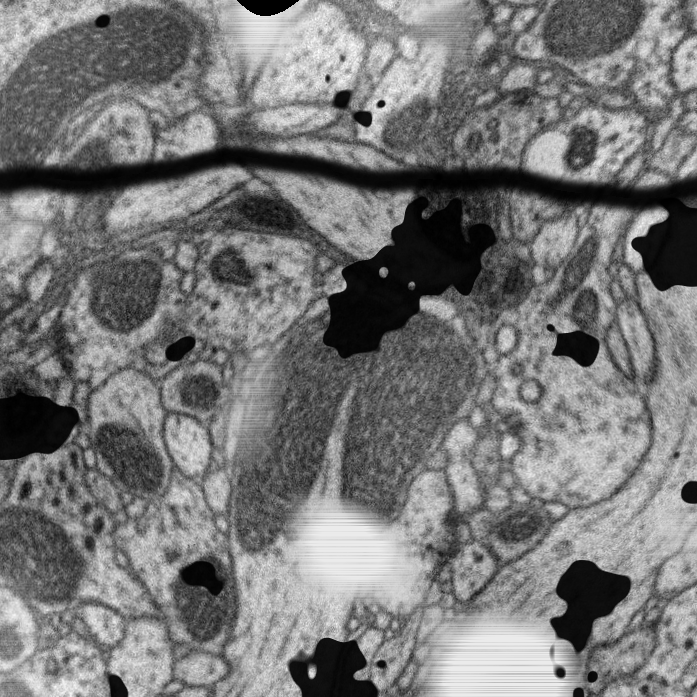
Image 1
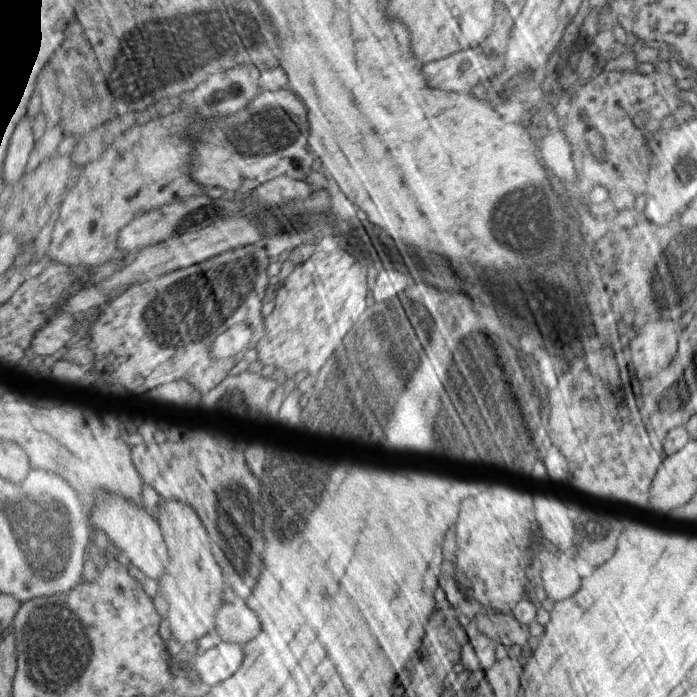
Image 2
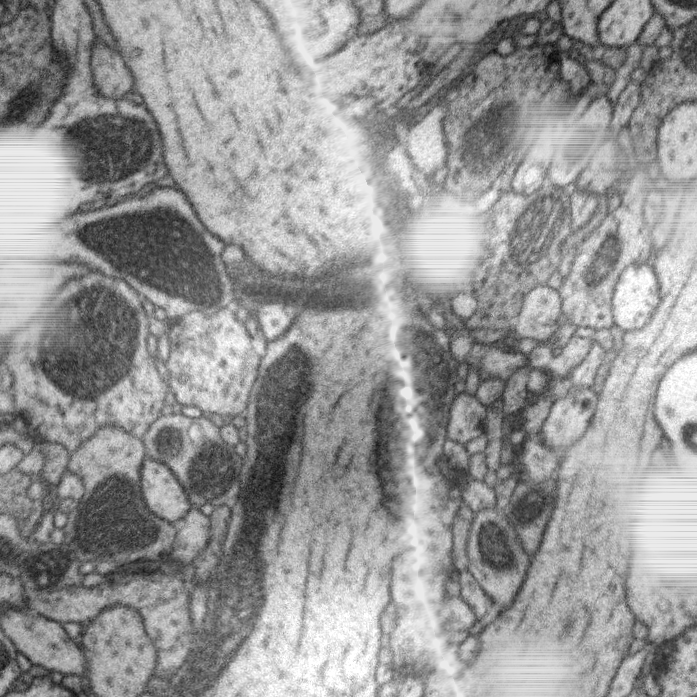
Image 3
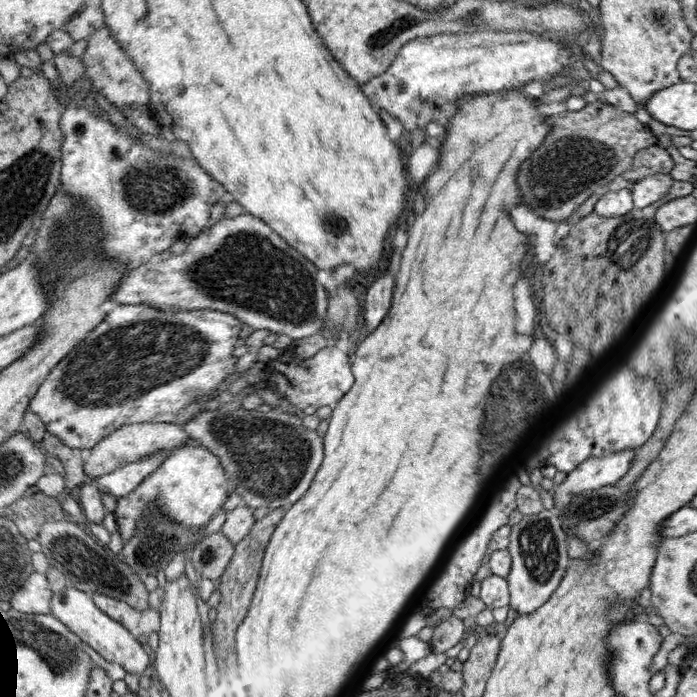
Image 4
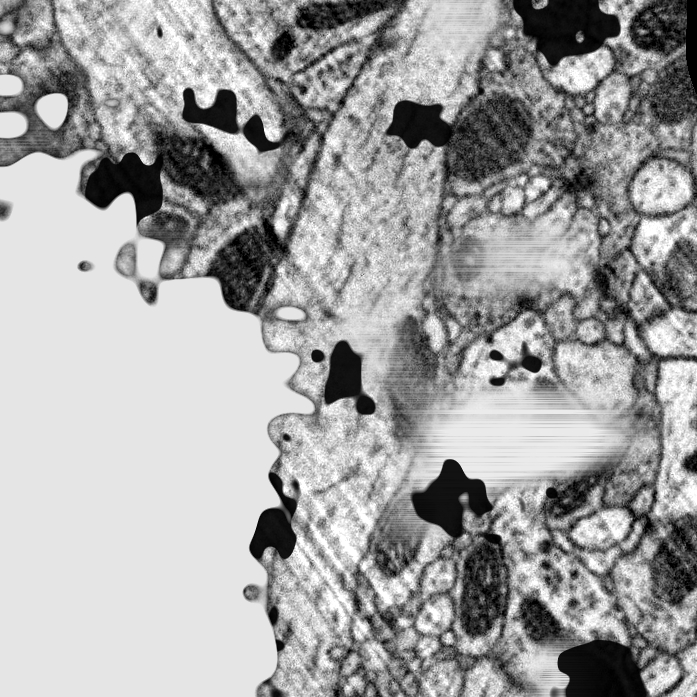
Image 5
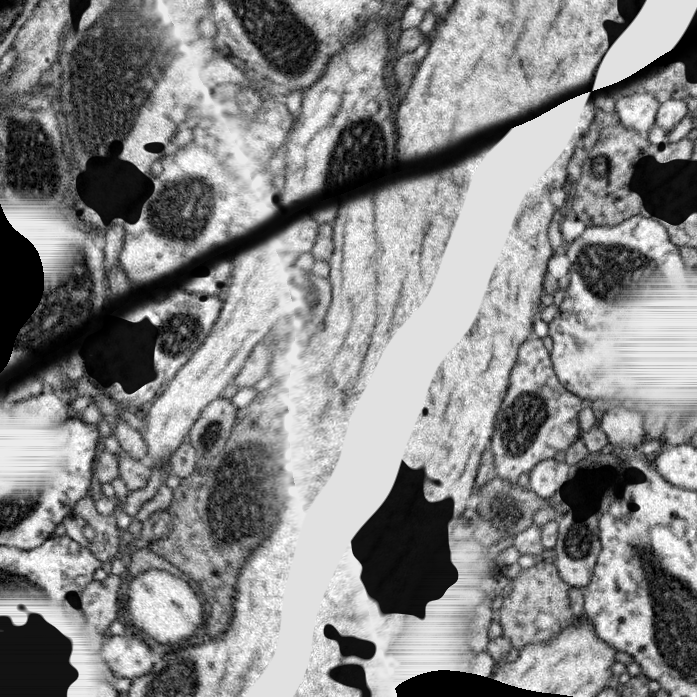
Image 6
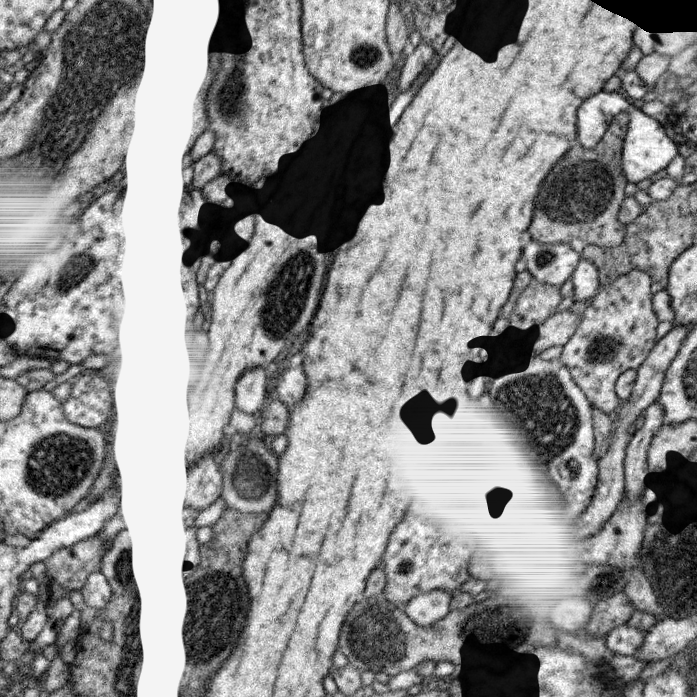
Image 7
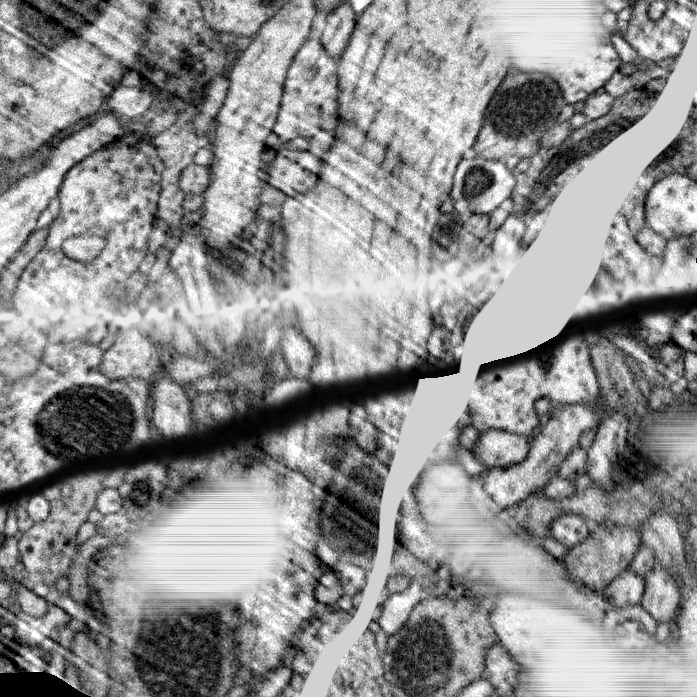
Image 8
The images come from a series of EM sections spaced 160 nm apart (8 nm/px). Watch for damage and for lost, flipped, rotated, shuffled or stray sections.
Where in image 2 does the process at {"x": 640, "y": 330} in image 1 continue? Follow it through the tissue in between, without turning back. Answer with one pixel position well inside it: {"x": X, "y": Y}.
{"x": 676, "y": 481}

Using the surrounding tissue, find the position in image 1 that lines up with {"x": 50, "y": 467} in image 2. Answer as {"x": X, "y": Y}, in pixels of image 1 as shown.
{"x": 8, "y": 565}

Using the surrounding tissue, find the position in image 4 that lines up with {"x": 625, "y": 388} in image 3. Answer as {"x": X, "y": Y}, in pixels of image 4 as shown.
{"x": 692, "y": 410}

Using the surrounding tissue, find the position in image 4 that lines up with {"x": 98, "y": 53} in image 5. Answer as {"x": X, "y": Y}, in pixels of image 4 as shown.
{"x": 174, "y": 65}

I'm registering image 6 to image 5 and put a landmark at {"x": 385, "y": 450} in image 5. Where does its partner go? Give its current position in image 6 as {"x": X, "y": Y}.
{"x": 506, "y": 337}

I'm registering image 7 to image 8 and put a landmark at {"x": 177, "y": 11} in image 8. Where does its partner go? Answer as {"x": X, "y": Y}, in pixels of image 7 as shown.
{"x": 278, "y": 61}

